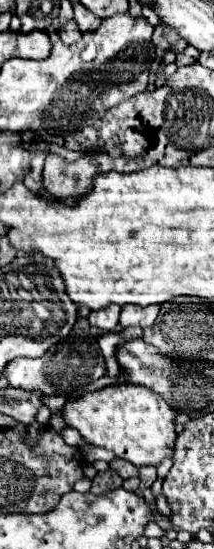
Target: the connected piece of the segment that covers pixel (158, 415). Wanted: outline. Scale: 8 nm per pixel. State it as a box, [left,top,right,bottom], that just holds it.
[64,385,178,467]

